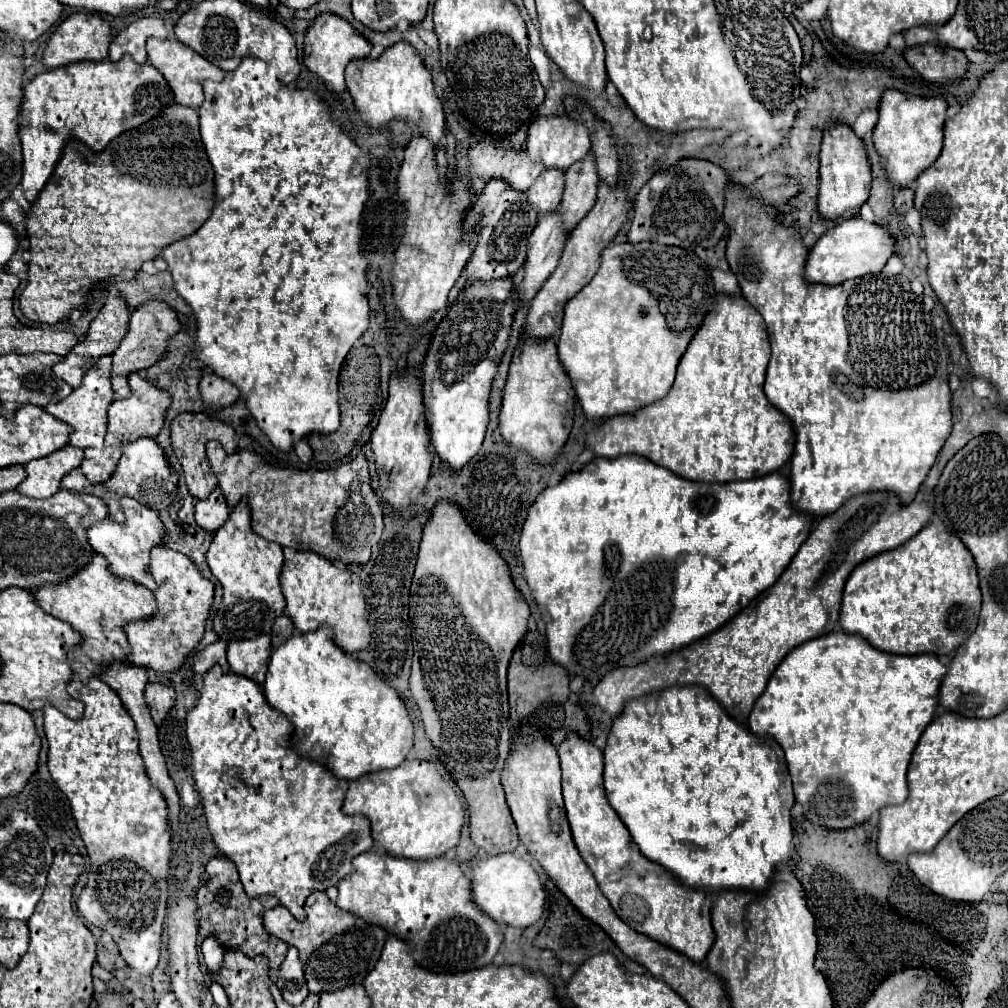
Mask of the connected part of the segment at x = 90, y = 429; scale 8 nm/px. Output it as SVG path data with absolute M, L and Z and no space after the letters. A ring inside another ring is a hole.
M104 356L96 362L96 366L92 370L88 370L88 374L82 380L82 386L76 388L64 402L44 406L48 410L48 414L52 414L54 418L58 418L66 424L72 424L72 428L76 428L72 434L72 442L70 442L72 446L100 448L104 444L104 436L106 436L106 428L108 428L108 406L114 400L110 372L112 372L112 358Z

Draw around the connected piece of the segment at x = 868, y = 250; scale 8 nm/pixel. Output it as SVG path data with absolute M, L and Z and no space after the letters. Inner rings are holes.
M854 216L838 222L812 246L804 274L808 282L834 286L850 278L880 272L886 266L888 258L894 256L894 252L896 252L896 236L892 236L888 228L878 226L874 222L866 222L860 216Z

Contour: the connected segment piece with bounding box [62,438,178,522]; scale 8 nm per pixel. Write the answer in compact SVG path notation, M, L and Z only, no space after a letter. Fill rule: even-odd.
M140 438L140 440L132 442L132 444L124 444L122 452L124 454L120 458L120 464L118 464L114 476L108 482L104 482L104 484L90 484L80 470L72 470L72 474L68 474L68 478L64 478L62 488L102 498L108 504L110 518L114 522L124 522L124 512L120 508L120 494L122 496L130 496L130 498L138 500L140 504L144 504L144 506L148 506L148 508L152 508L156 512L166 510L170 506L170 502L174 500L174 488L178 492L178 474L174 478L174 468L166 460L164 450L154 440ZM174 480L176 480L176 486L174 486Z

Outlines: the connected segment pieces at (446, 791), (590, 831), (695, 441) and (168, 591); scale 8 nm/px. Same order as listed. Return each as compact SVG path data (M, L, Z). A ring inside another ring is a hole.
M404 760L394 770L380 770L376 774L364 774L364 778L356 778L356 782L350 782L342 810L346 814L364 814L370 818L374 842L388 854L410 860L432 860L452 850L460 840L460 830L466 814L462 798L442 778L434 762L426 760Z
M568 734L558 746L564 804L576 848L596 876L600 890L610 900L614 912L638 932L672 946L694 962L702 962L714 944L710 910L714 894L702 888L684 886L672 872L650 862L630 838L628 828L608 804L602 786L602 752L592 740ZM692 892L692 898L690 898ZM640 914L640 916L634 916Z
M716 294L698 334L692 338L678 364L676 382L670 392L652 404L642 406L632 414L608 418L602 426L588 434L586 444L598 456L614 458L622 454L638 454L660 466L670 468L678 476L696 482L732 482L758 478L782 468L794 450L794 430L790 420L764 398L764 376L770 360L770 340L762 316L752 308L742 294ZM648 432L658 438L660 450L648 454Z
M166 546L152 548L150 572L158 584L158 590L154 592L158 612L154 620L130 622L126 626L126 636L132 646L130 662L158 672L176 672L204 636L206 618L214 600L214 584L198 572L196 564L188 556Z

